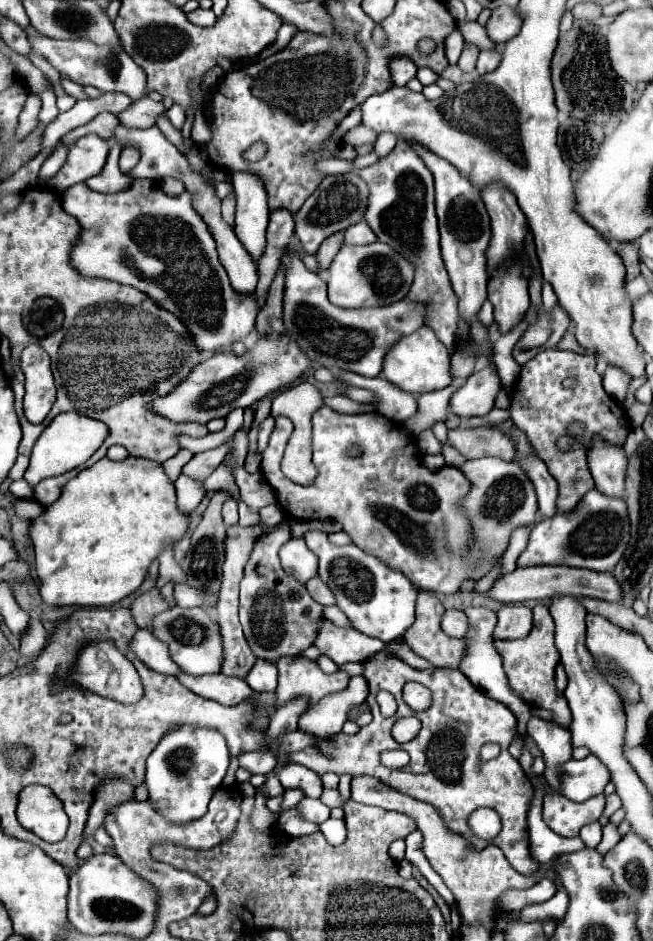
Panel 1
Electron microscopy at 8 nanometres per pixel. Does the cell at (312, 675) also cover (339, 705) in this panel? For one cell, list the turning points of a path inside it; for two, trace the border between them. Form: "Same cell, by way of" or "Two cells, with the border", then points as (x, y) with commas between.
Two cells, with the border (309, 709), (318, 706), (326, 696), (339, 694), (341, 691), (347, 690), (350, 678)

